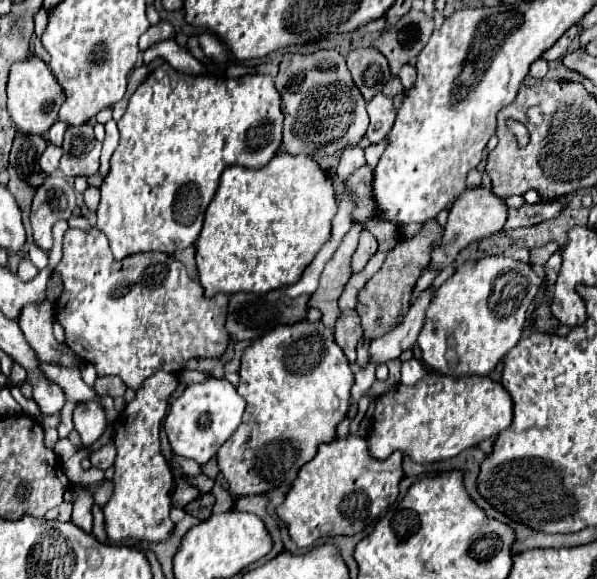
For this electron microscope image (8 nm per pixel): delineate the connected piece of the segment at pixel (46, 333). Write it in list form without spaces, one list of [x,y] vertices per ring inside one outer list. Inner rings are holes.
[[[44,298],[42,302],[26,304],[22,308],[18,316],[18,326],[22,328],[38,360],[44,360],[48,364],[60,362],[60,366],[78,364],[78,358],[74,358],[74,352],[66,344],[56,342],[52,332],[52,316],[54,316],[54,306],[48,298]]]

